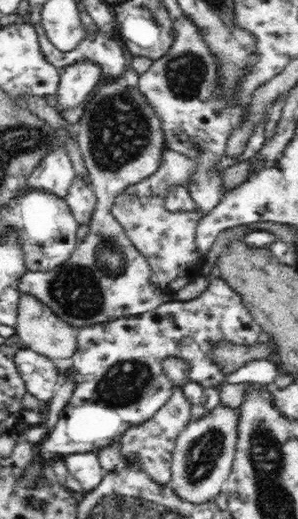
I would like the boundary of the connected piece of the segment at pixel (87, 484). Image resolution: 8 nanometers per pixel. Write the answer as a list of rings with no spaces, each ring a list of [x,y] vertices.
[[[97,451],[68,454],[64,462],[72,478],[80,483],[84,493],[93,491],[101,485],[105,471],[99,463]]]

